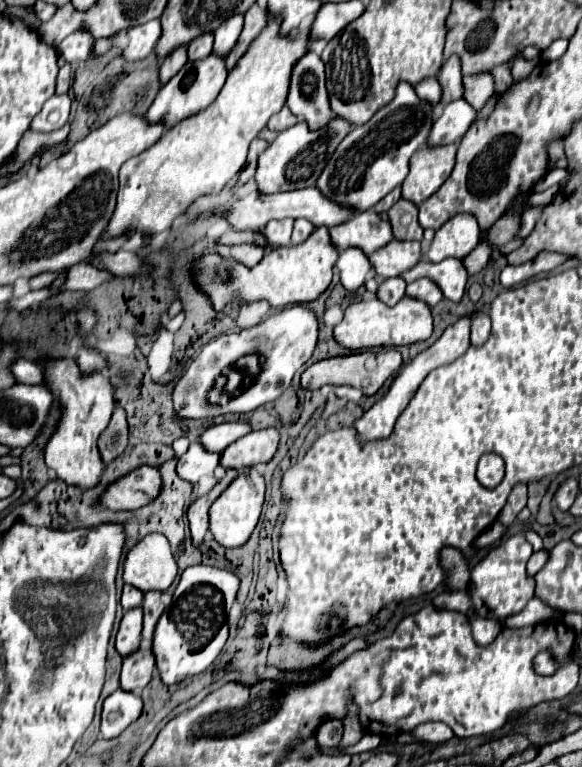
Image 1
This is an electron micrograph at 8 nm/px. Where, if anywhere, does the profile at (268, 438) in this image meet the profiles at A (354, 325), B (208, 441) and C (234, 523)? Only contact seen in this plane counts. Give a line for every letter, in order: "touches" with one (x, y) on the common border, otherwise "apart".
A: apart
B: touches (235, 440)
C: touches (247, 467)

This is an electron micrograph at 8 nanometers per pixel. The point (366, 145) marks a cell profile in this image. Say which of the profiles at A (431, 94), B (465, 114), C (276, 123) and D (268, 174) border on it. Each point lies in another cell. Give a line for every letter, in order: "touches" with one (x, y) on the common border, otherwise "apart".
A: touches (423, 98)
B: touches (431, 129)
C: apart
D: touches (332, 155)

